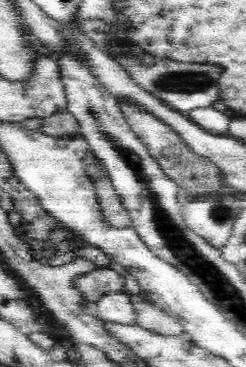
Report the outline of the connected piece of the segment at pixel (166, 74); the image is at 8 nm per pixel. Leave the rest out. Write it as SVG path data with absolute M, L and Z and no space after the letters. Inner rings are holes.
M117 59L128 74L141 86L163 103L181 113L195 107L211 106L223 99L223 89L219 88L219 66L205 65L203 62L185 62L171 59L159 59L152 67L146 68L138 59Z

